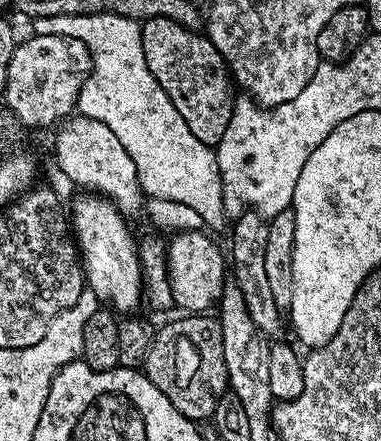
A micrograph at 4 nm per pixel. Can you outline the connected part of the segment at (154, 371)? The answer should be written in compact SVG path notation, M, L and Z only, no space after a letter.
M200 312L180 317L184 318L176 318L157 329L142 370L154 388L158 388L158 392L162 392L162 396L182 412L182 416L208 420L213 417L219 398L229 389L220 320Z

